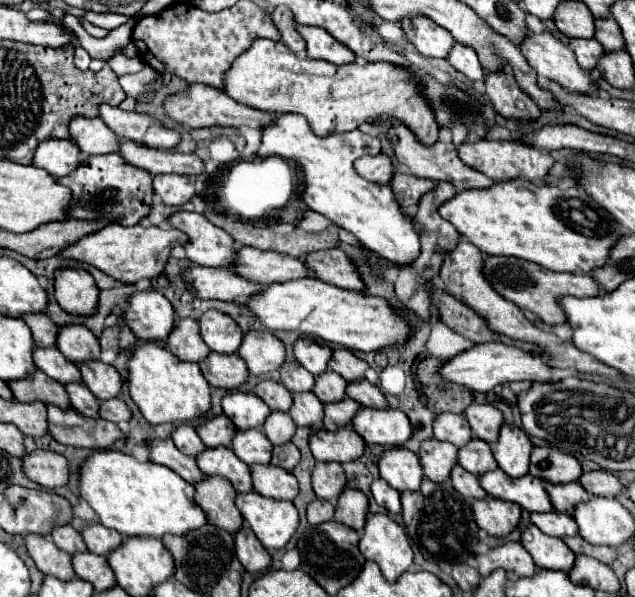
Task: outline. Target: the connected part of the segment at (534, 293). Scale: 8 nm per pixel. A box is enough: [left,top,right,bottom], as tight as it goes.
[484,257,600,325]

